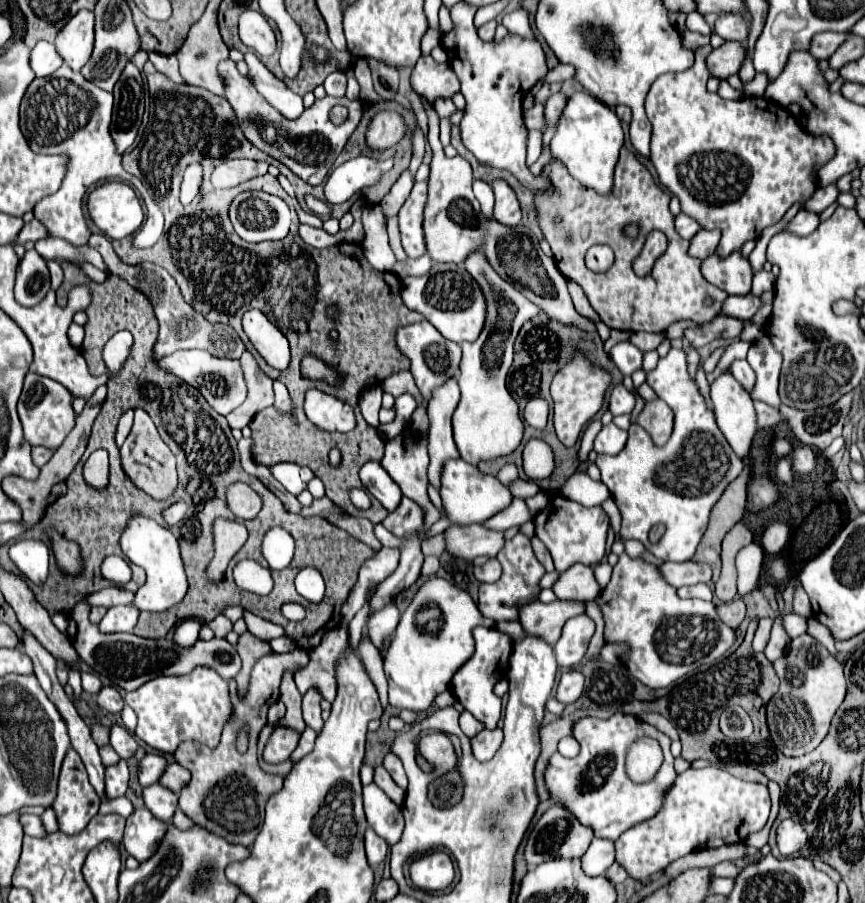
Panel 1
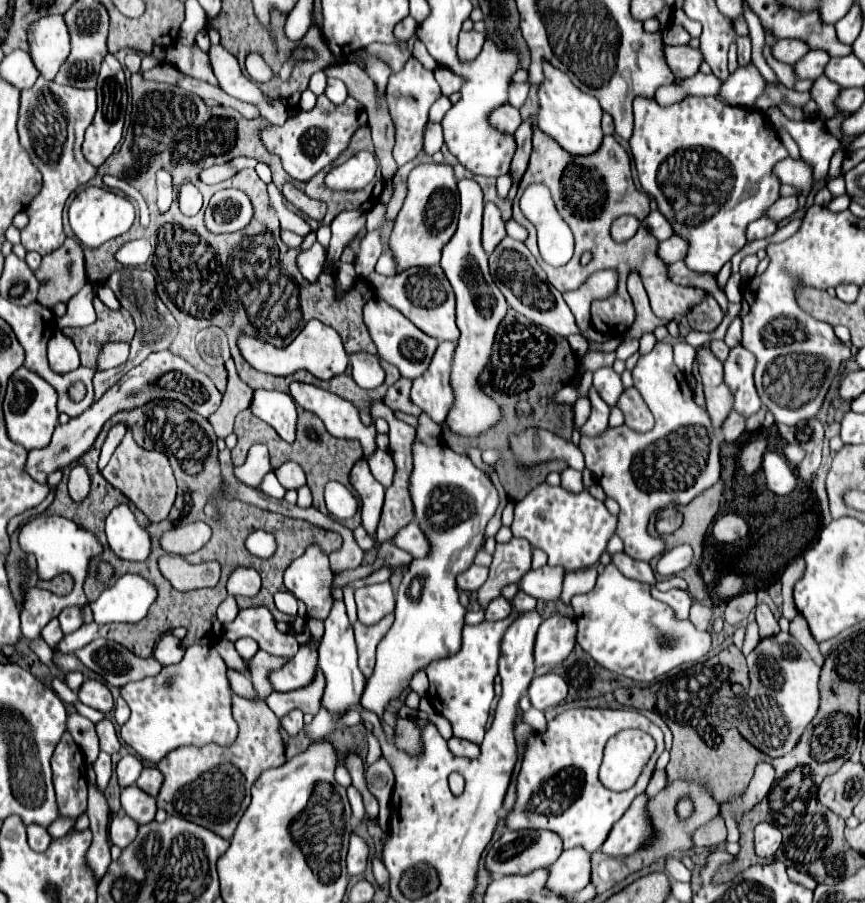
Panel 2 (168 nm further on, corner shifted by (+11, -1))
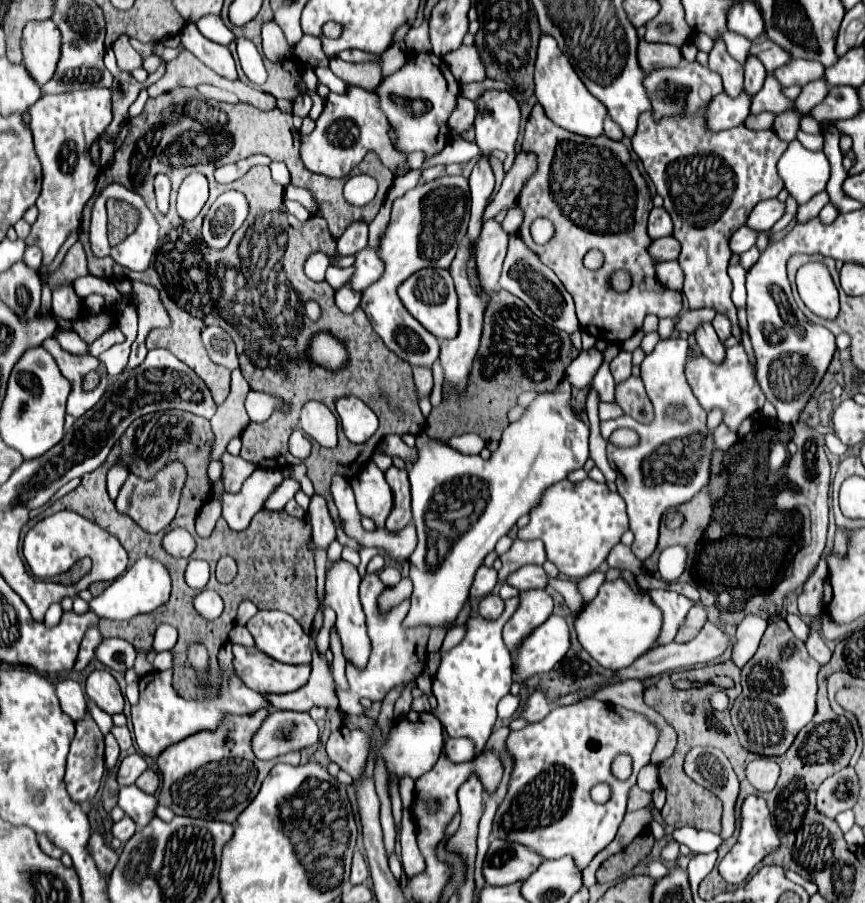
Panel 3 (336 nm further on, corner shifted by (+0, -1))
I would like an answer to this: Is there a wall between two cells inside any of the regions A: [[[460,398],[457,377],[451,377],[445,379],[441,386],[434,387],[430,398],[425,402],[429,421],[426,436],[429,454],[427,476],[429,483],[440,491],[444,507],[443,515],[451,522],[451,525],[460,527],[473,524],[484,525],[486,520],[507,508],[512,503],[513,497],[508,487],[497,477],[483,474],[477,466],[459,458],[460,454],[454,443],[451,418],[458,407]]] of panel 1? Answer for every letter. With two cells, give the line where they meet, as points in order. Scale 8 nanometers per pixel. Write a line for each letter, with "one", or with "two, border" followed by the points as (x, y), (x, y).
A: two, border (458, 458), (448, 458), (442, 464), (439, 474), (439, 488)

